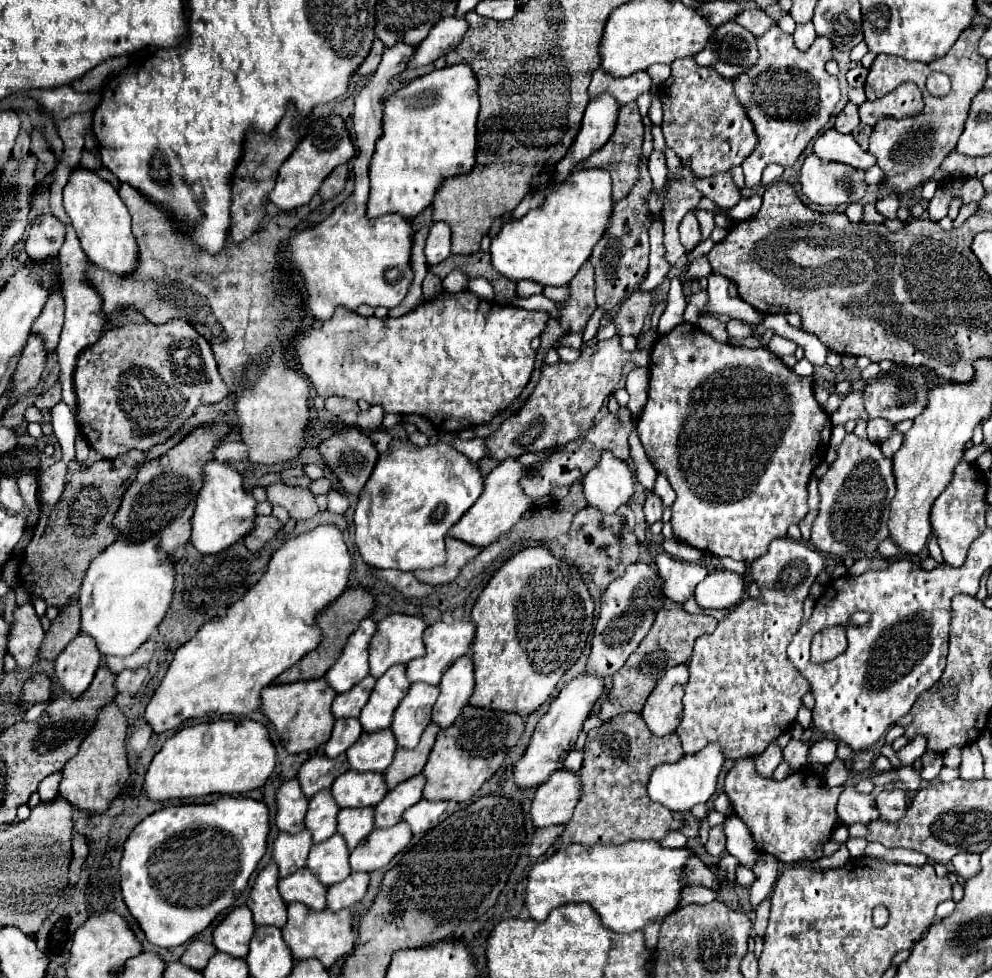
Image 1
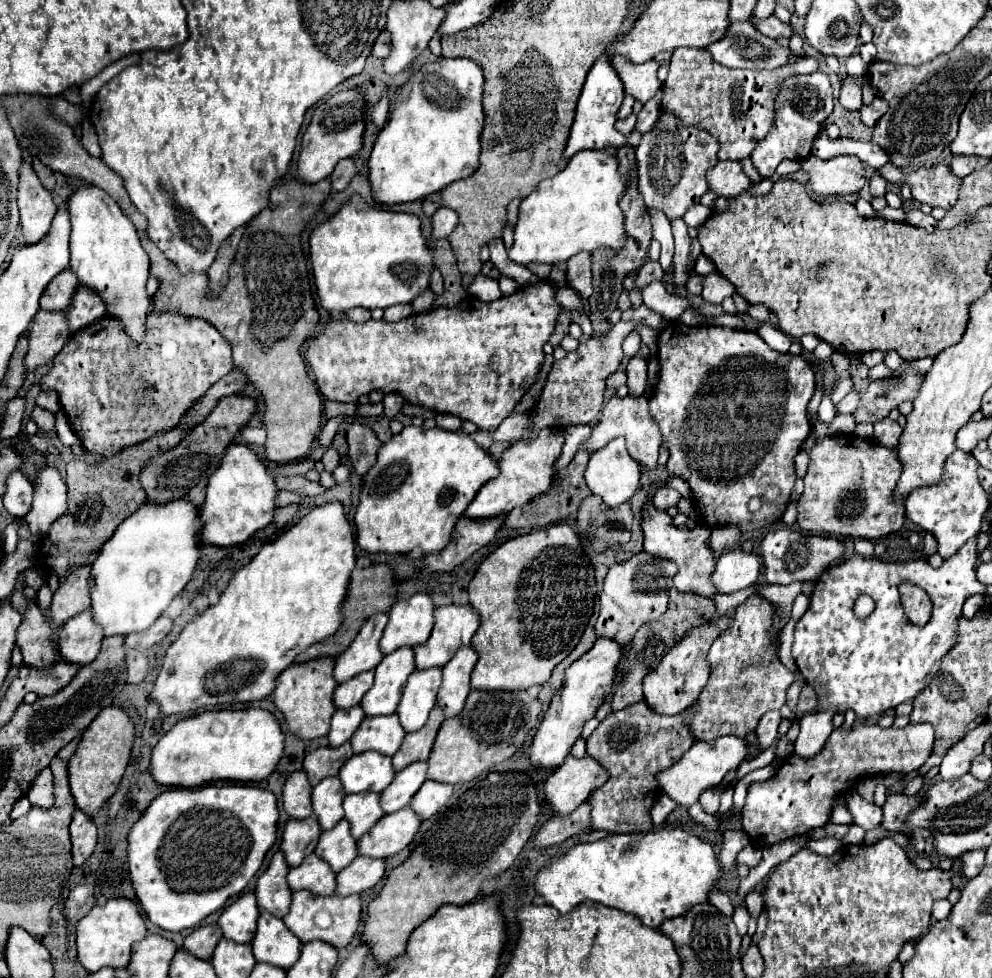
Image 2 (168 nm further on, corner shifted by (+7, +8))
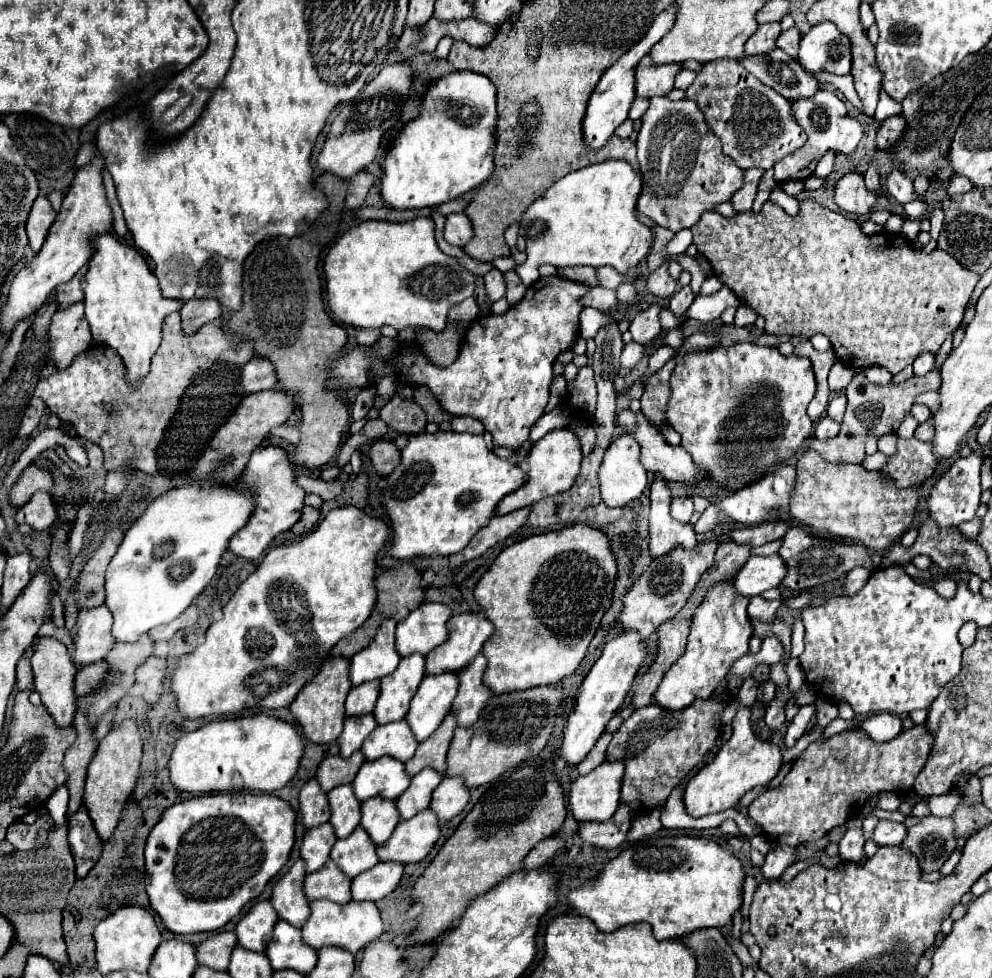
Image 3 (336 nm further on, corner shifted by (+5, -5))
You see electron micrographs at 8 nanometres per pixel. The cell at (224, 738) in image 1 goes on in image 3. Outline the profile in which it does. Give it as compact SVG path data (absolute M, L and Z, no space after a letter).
M255 715L243 719L221 719L185 733L173 747L167 763L171 783L177 791L193 795L209 795L221 791L261 791L273 793L287 785L299 767L303 741L293 725L269 717Z

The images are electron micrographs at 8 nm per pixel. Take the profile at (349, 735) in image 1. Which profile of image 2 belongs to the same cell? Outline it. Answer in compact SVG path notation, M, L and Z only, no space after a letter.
M353 706L353 708L349 708L349 710L337 710L337 712L333 714L331 730L329 730L329 734L327 734L329 744L331 744L333 748L337 748L337 746L341 746L343 742L347 742L347 740L353 736L353 732L359 728L359 724L363 722L363 718L365 718L365 712L363 712L361 706Z

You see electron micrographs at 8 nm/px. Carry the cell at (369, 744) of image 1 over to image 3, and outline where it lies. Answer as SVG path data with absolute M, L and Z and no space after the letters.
M395 721L389 725L379 725L371 731L371 735L363 741L361 753L367 761L375 761L381 757L393 757L401 763L413 757L417 749L417 741L413 733L409 733L409 725L405 721Z

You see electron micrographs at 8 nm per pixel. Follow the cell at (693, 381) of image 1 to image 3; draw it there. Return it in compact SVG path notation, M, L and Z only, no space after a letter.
M739 343L729 349L711 347L707 351L687 353L675 359L671 373L671 397L665 417L681 435L681 447L689 451L711 483L739 491L761 481L775 465L791 459L811 437L813 423L807 415L807 403L815 395L815 375L811 361L805 357L783 357L775 347Z

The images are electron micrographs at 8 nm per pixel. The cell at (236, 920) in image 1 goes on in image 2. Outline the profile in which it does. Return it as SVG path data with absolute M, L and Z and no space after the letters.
M243 894L231 906L227 906L219 918L219 926L223 936L239 942L249 944L251 936L255 936L255 920L259 918L257 898L255 894Z

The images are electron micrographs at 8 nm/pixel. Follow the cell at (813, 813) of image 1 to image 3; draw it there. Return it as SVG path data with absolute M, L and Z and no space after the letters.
M915 725L909 731L901 731L895 739L887 743L875 743L863 729L843 731L823 741L819 739L799 755L799 759L793 763L791 771L781 781L781 785L767 789L757 799L753 799L753 803L749 805L749 817L761 827L763 835L769 839L771 845L797 847L807 841L817 841L825 833L829 833L831 829L843 825L849 817L853 817L861 809L865 799L869 799L871 795L883 791L895 791L895 793L911 791L915 777L925 767L929 749L931 749L931 737L925 725Z

